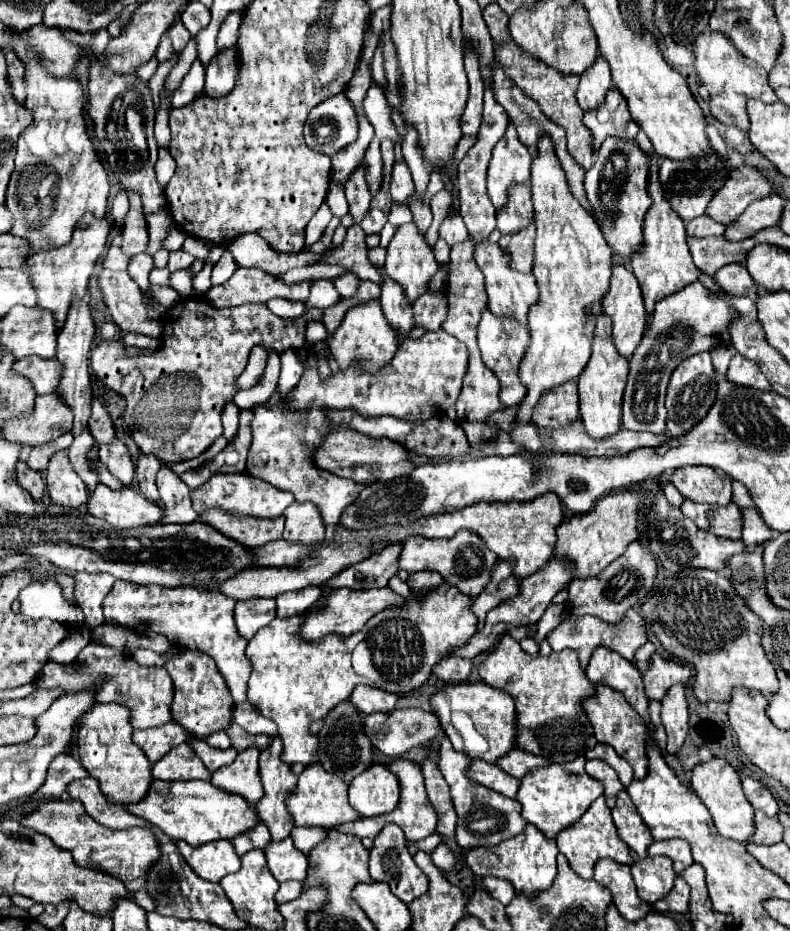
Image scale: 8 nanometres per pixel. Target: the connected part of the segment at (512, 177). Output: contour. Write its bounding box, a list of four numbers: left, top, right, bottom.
[488,124,532,208]

